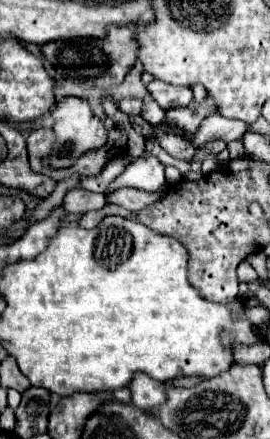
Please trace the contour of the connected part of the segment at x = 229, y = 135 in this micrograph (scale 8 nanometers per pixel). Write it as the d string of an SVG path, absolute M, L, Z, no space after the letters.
M214 113L214 115L208 115L200 123L200 127L198 127L198 131L194 135L190 135L190 143L196 149L206 145L206 143L218 141L218 139L228 143L228 141L234 141L234 139L242 137L246 131L248 131L246 123L234 121L234 119L226 119L226 117L218 115L218 113Z

